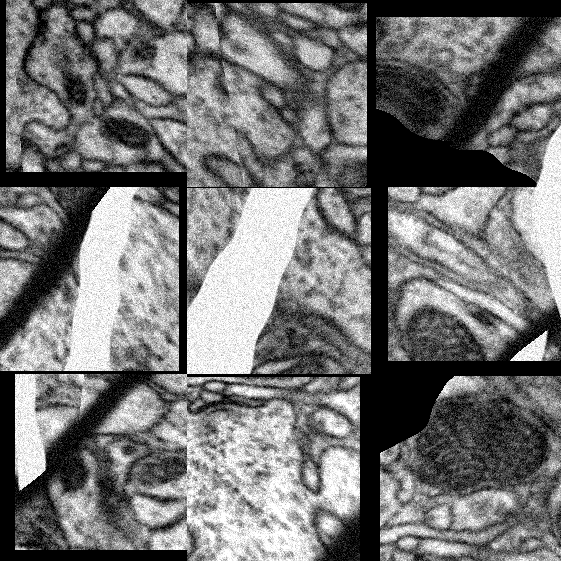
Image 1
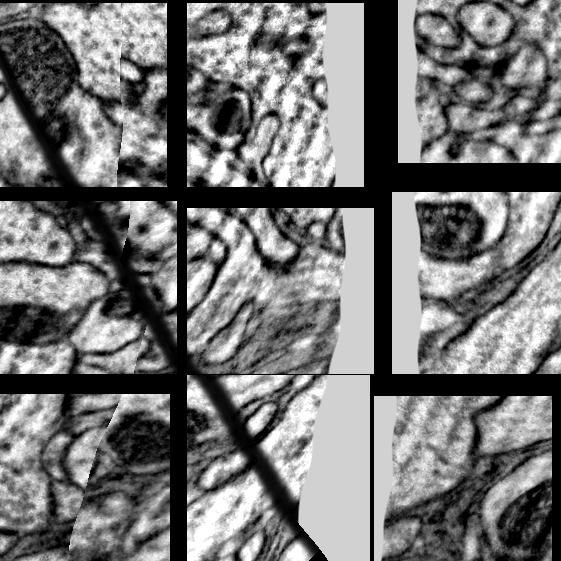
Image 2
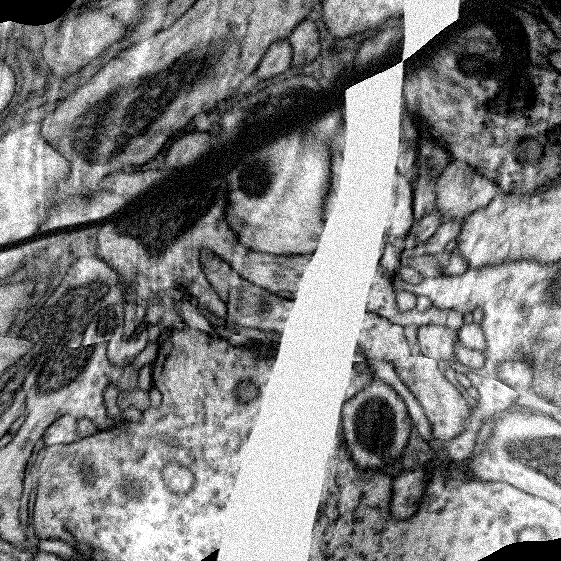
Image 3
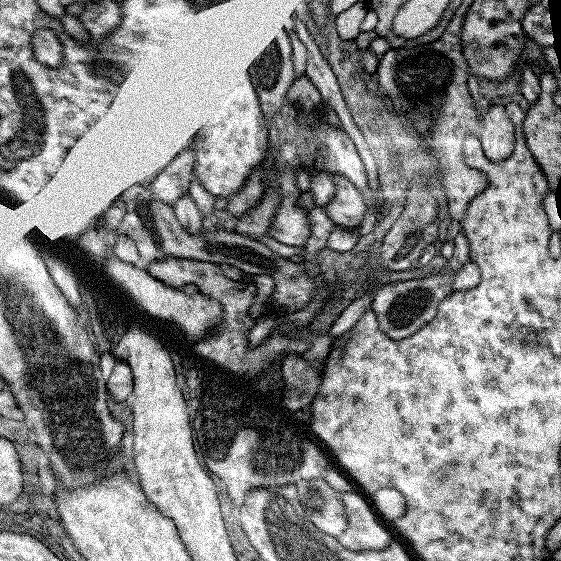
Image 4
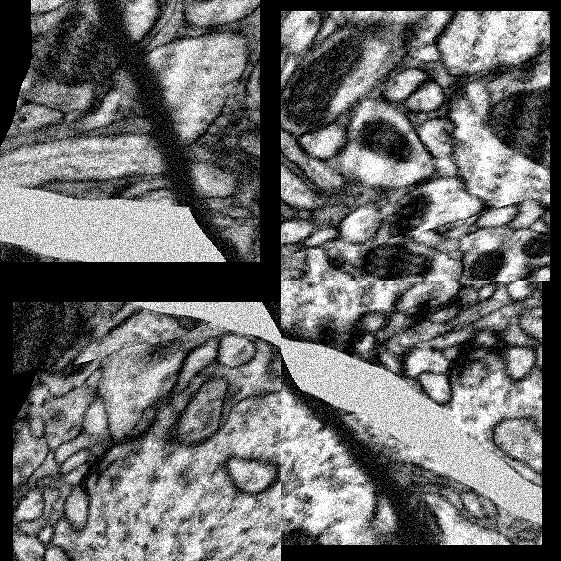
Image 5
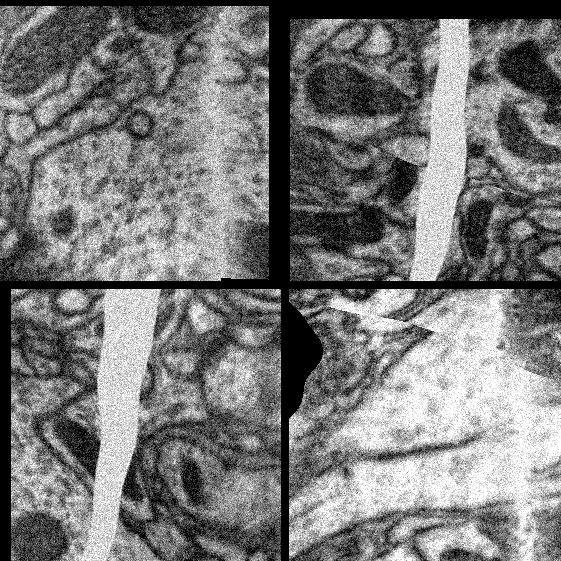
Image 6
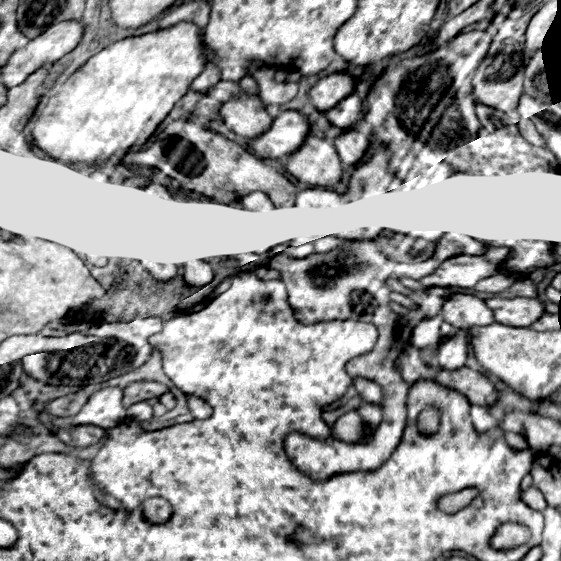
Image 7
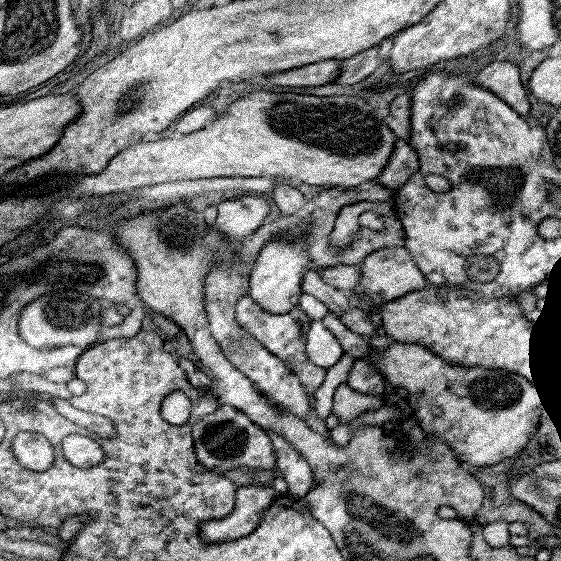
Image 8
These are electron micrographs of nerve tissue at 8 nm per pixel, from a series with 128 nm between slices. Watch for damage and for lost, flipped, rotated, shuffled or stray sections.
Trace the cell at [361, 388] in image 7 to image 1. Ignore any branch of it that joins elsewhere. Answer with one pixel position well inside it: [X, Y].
[209, 35]

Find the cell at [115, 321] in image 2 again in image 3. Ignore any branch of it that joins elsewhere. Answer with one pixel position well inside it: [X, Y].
[462, 193]

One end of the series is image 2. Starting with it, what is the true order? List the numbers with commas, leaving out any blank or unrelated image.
2, 8, 3, 4, 6, 5, 1, 7

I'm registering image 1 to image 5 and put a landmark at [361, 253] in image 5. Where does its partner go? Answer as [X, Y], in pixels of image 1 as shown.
[46, 31]

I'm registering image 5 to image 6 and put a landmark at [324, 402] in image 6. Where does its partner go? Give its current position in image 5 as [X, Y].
[65, 85]

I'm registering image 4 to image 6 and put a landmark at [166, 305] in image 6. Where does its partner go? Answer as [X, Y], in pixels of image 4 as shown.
[265, 270]

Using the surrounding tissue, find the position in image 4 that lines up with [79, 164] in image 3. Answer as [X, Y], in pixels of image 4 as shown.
[126, 485]

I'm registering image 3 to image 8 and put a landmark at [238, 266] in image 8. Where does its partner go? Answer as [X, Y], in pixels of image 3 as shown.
[207, 225]

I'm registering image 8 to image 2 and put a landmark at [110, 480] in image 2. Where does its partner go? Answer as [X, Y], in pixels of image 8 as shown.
[381, 99]

